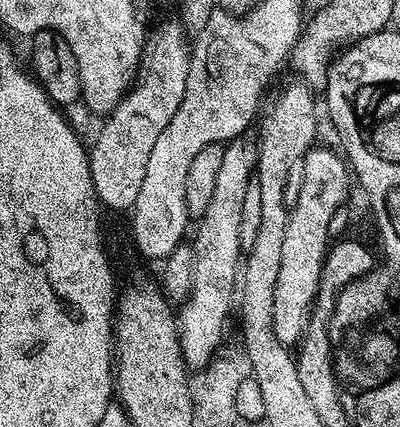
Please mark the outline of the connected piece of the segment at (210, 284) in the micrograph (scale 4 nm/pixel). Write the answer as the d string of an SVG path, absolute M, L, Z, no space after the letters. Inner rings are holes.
M240 136L223 146L221 169L217 172L213 200L209 200L209 208L205 208L203 217L197 222L199 231L195 234L195 242L193 241L193 284L191 291L187 293L187 301L177 310L179 347L184 362L195 372L206 369L216 356L231 310L233 314L231 297L236 297L237 275L241 270L241 200L245 198L245 188L249 188L253 181L255 161L259 159L256 143L249 139L250 137Z

